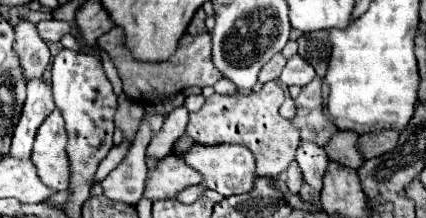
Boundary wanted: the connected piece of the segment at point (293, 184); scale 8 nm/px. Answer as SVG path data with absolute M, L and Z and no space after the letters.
M292 160L292 164L282 174L278 174L278 180L286 182L288 188L292 188L292 192L300 190L300 186L302 186L302 172L300 166L296 164L296 160Z

